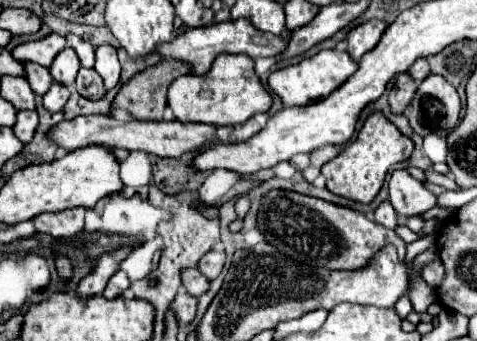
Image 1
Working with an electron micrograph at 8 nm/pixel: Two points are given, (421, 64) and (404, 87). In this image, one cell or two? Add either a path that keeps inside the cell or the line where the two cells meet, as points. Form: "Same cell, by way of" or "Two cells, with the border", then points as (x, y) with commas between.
Two cells, with the border (407, 72), (409, 73), (409, 76), (413, 80), (415, 80), (415, 82), (417, 82), (418, 85)

